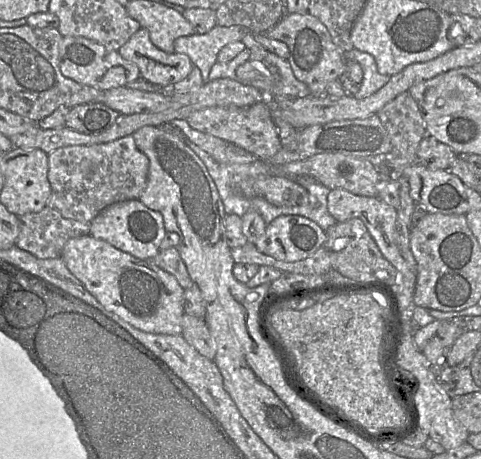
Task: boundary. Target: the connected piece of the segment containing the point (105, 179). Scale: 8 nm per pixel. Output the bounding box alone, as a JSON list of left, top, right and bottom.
[47,135,149,222]

